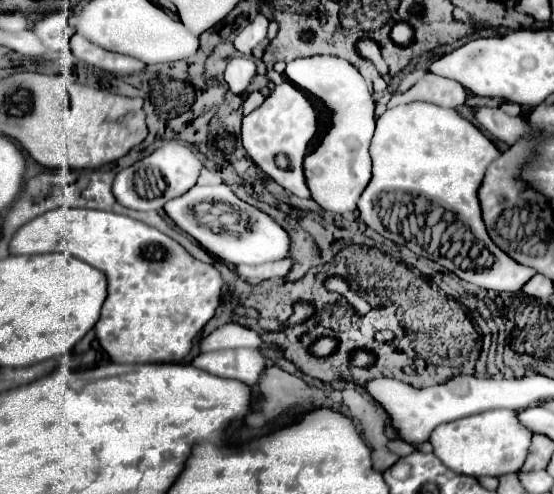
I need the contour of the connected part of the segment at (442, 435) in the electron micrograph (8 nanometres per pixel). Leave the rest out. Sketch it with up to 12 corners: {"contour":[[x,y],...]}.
{"contour":[[515,409],[443,423],[433,453],[453,473],[521,471],[531,431]]}

